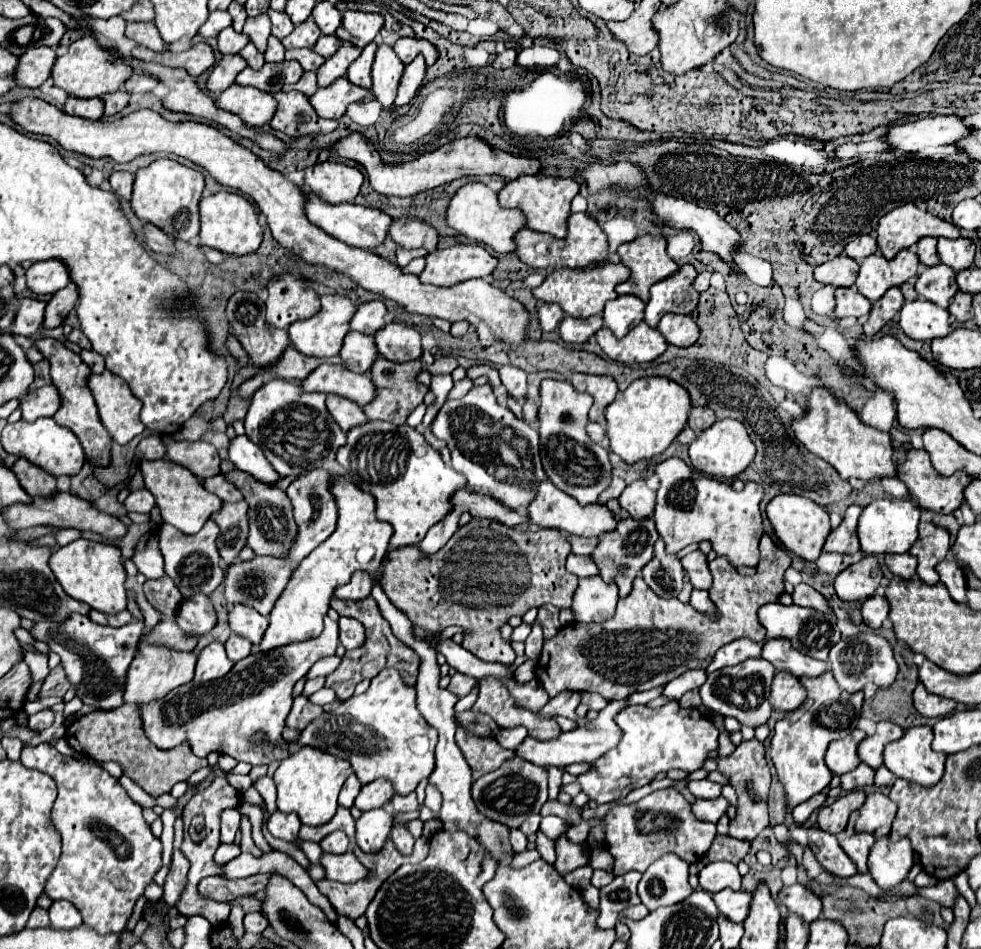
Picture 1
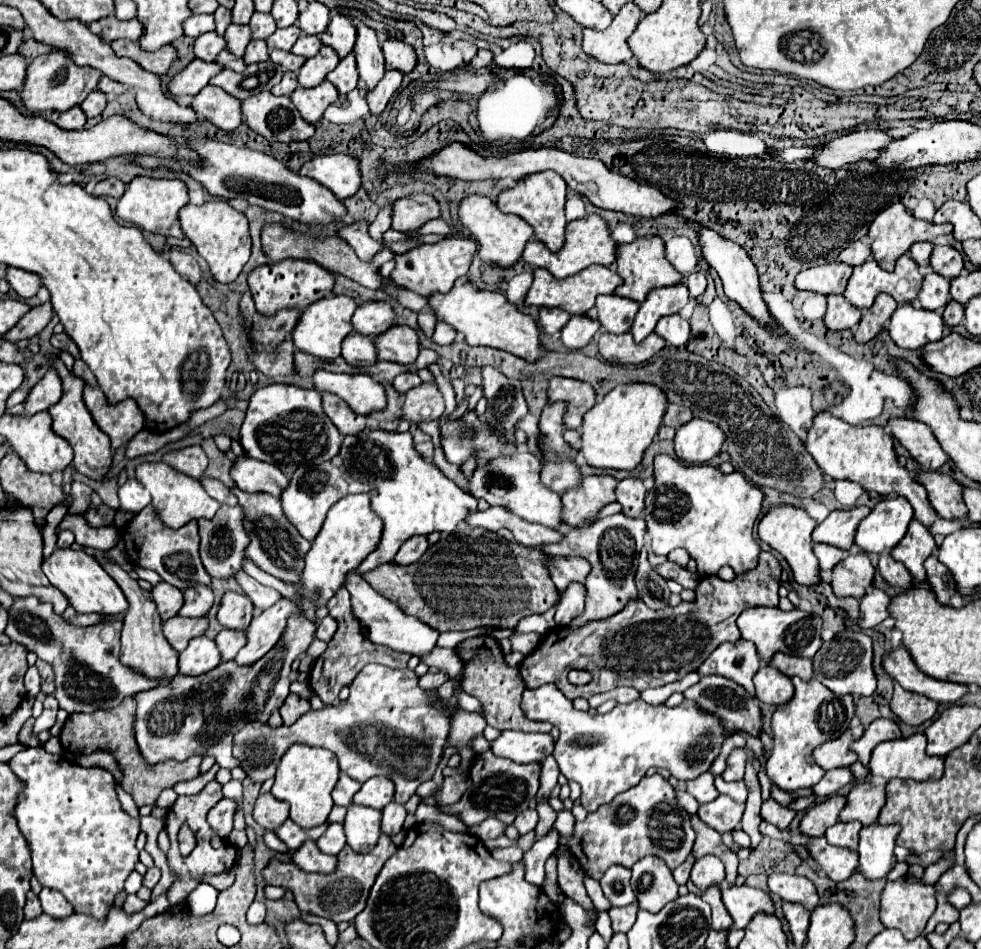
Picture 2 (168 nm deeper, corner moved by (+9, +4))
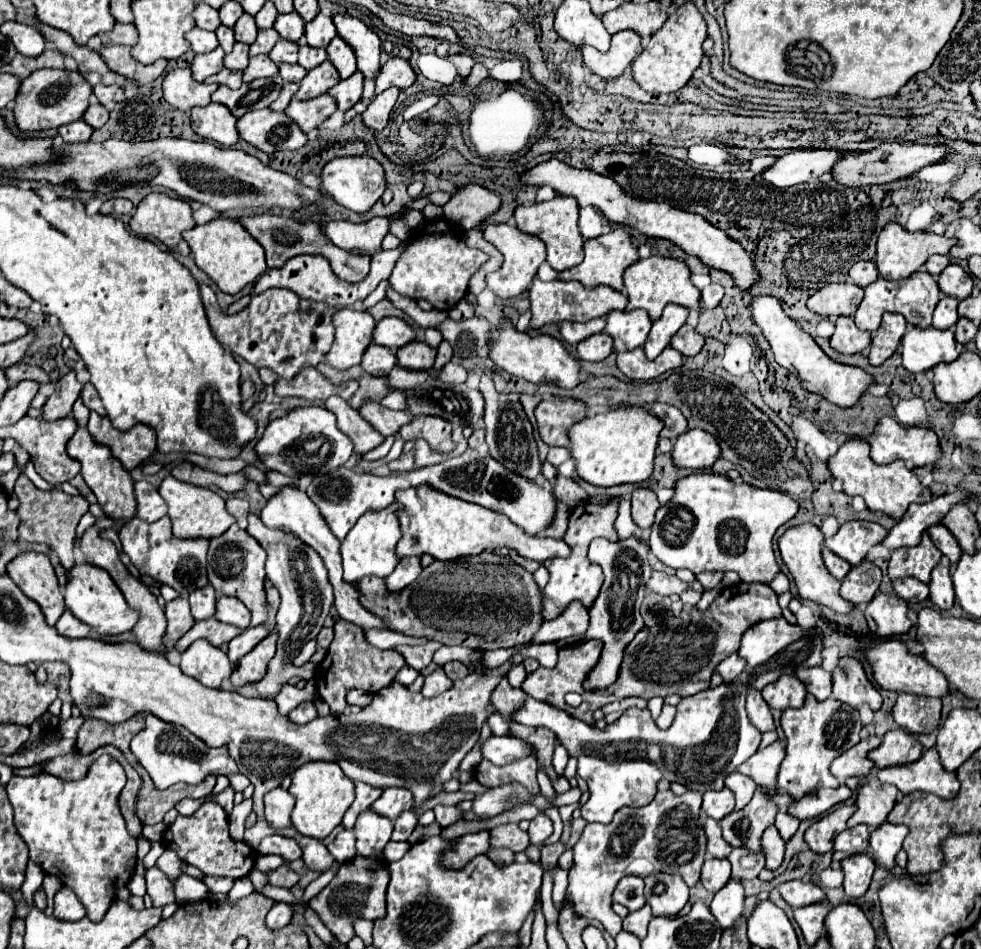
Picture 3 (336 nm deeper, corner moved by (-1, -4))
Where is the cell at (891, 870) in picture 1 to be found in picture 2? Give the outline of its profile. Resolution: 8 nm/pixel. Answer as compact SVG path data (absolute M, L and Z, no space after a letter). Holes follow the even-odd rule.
M872 824L862 828L860 832L860 846L858 846L858 870L868 878L868 880L878 880L886 878L888 872L896 866L896 838L900 834L900 824L892 826L882 826L882 824Z

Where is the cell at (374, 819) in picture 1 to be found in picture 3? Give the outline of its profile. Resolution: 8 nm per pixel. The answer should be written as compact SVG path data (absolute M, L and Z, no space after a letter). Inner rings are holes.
M364 810L358 816L354 834L356 834L356 850L360 856L372 856L384 850L392 834L392 820L376 814L374 810Z

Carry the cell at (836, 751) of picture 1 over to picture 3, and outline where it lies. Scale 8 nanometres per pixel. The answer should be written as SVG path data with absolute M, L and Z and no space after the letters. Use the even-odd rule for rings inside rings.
M866 738L862 742L858 742L856 746L852 746L850 750L846 750L842 756L838 756L832 766L830 772L838 778L838 780L846 780L850 776L856 778L864 778L870 774L870 770L874 768L874 762L868 758L868 752L872 748L876 748L880 744L880 740L874 738Z

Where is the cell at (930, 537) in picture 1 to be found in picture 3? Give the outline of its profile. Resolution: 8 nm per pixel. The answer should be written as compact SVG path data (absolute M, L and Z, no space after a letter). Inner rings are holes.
M922 536L922 544L914 548L898 548L890 554L888 576L890 580L912 576L920 582L930 582L932 568L940 562L942 552L932 544L930 536Z

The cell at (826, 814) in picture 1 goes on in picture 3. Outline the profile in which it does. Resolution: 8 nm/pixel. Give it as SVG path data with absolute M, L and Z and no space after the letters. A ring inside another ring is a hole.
M840 806L816 820L804 834L806 844L816 854L826 854L834 848L834 838L846 830L848 818L854 814L854 806Z

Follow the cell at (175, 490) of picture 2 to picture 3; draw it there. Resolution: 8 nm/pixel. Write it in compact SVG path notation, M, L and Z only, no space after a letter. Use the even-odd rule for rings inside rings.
M168 476L162 486L160 486L160 496L166 500L168 504L168 516L172 520L172 530L176 538L216 538L220 534L224 534L236 520L226 512L226 504L224 500L208 490L208 488L200 488L200 486L192 486L186 482L180 482L172 476Z

